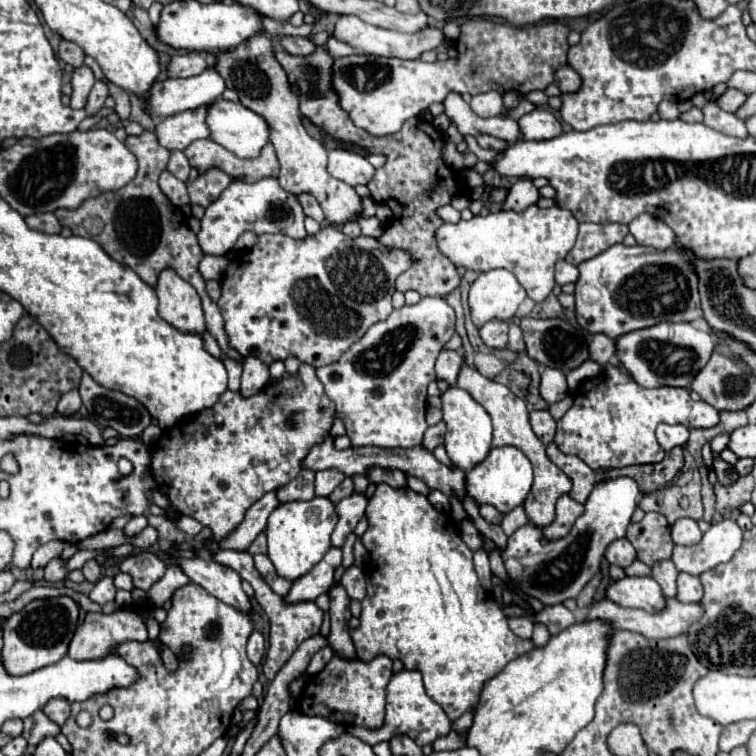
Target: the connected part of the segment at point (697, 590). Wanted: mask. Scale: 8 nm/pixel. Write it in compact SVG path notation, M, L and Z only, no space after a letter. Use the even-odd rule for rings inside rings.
M679 573L677 577L677 599L681 603L697 603L703 597L703 587L699 577L689 573Z

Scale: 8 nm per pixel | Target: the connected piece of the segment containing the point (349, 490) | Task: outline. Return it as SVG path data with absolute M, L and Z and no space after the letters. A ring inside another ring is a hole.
M345 477L343 479L343 483L329 495L329 499L333 501L333 503L339 503L343 497L349 497L349 495L353 495L353 491L355 491L355 485L353 485L353 479L351 477Z

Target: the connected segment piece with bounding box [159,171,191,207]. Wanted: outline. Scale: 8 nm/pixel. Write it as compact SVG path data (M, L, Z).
M163 171L161 177L159 177L159 185L161 185L161 191L169 197L169 201L177 207L183 207L183 205L189 205L189 195L187 195L187 185L179 179L175 179L169 171Z

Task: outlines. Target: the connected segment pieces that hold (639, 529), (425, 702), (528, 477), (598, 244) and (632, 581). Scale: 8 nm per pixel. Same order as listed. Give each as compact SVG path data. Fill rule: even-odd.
M645 513L639 523L631 523L627 527L627 539L635 547L637 559L649 567L661 559L671 557L671 525L661 513Z
M407 669L395 673L387 685L387 717L385 717L383 727L379 727L375 731L361 726L348 726L347 728L347 733L359 737L367 745L391 741L395 735L407 735L413 741L417 741L419 747L433 743L435 739L447 735L449 731L451 731L451 721L447 719L443 707L425 693L421 673L419 671L407 671Z
M495 447L481 463L477 463L469 473L465 473L467 495L475 499L479 505L483 503L493 505L501 513L509 513L517 505L521 505L531 489L531 483L533 483L531 463L517 447Z
M581 223L577 243L569 251L565 261L569 261L571 265L579 265L579 263L603 253L611 245L623 243L627 233L629 233L629 229L623 223L603 223L603 225Z
M623 577L613 581L605 591L605 599L621 607L643 609L649 613L655 613L665 605L661 587L651 577Z

